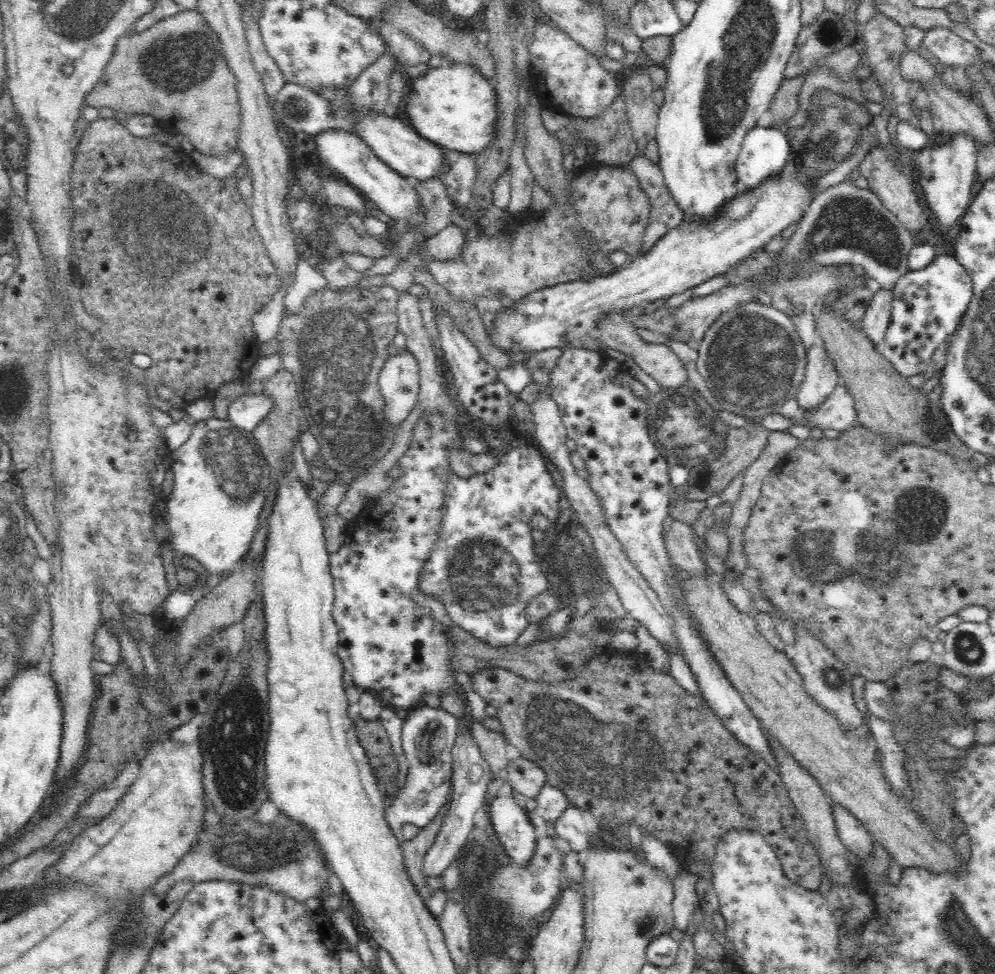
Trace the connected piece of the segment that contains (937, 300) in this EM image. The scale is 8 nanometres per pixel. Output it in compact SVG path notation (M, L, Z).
M936 256L924 268L908 271L893 286L890 324L877 352L903 377L924 373L936 350L959 328L972 297L971 276L955 256Z

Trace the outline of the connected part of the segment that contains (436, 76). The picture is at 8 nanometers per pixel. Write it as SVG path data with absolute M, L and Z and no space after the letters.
M443 58L437 67L409 81L410 92L406 94L408 120L424 139L440 147L459 150L461 153L478 154L496 136L497 114L495 88L482 73L471 64L458 64Z

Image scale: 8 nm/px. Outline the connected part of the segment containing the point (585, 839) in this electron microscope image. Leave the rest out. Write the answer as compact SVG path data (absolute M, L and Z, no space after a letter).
M570 804L564 814L555 822L558 837L565 839L572 851L585 853L590 848L589 813Z

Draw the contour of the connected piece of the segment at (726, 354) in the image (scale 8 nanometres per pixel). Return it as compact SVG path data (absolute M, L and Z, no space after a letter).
M752 301L738 305L735 309L723 312L706 332L704 340L696 347L698 360L696 368L704 377L716 401L724 412L732 412L744 418L762 418L770 414L779 414L781 407L796 397L798 386L805 378L807 350L801 342L794 323L784 311L770 303Z

